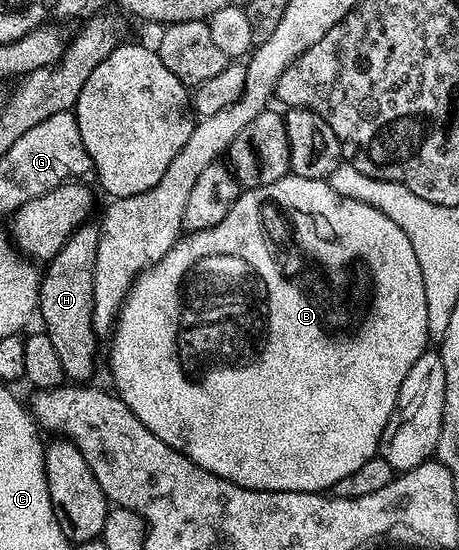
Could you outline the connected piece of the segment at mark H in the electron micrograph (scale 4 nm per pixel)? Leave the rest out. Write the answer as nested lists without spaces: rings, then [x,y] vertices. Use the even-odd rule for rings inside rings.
[[[87,221],[77,227],[66,244],[45,264],[38,284],[37,314],[42,315],[44,333],[52,341],[64,365],[66,379],[82,385],[94,375],[94,353],[98,349],[94,329],[94,266],[98,248],[98,227]]]

